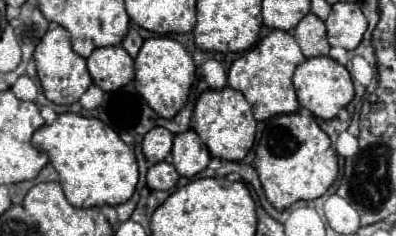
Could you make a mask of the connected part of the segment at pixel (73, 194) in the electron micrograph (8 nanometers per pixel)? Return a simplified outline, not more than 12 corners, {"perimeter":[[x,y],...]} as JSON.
{"perimeter":[[60,114],[34,132],[72,206],[116,206],[134,152],[98,118]]}

